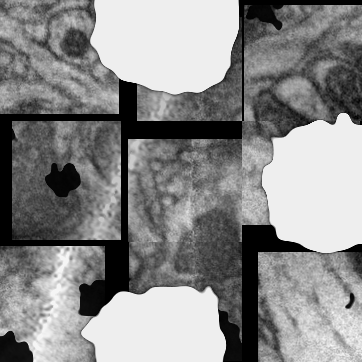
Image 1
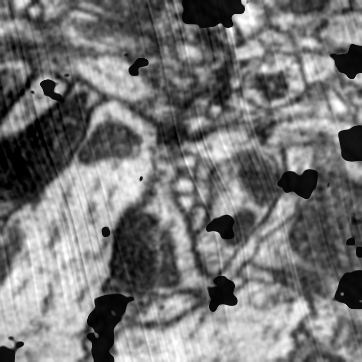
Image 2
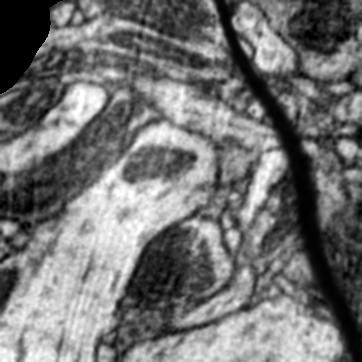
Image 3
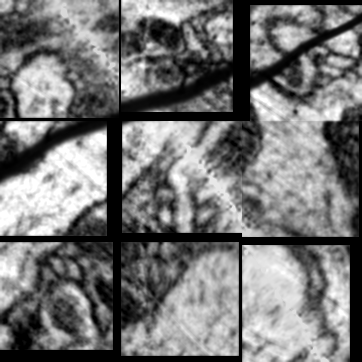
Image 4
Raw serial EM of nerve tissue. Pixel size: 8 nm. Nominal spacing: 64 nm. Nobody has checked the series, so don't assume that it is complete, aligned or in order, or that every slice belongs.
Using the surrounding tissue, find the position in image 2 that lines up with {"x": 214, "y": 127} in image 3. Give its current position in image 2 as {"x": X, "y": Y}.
{"x": 159, "y": 107}

